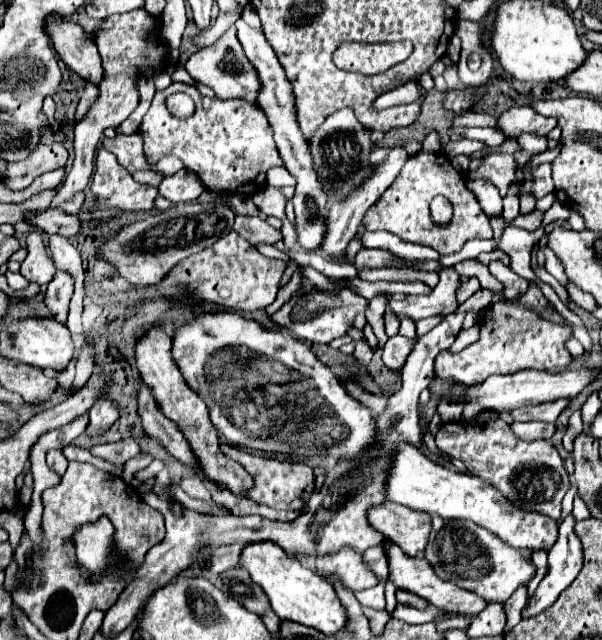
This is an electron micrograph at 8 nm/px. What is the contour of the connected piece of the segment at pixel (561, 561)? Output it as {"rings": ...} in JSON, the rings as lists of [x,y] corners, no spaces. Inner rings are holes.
{"rings":[[[566,515],[566,519],[560,525],[560,537],[556,545],[548,553],[548,573],[540,581],[532,601],[528,607],[524,607],[522,617],[534,617],[548,609],[558,595],[572,585],[572,581],[578,577],[584,563],[580,537],[574,533],[574,517]]]}

